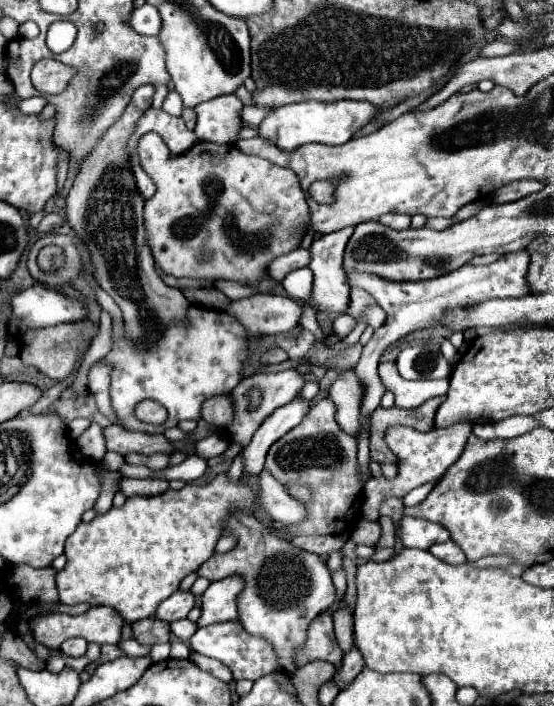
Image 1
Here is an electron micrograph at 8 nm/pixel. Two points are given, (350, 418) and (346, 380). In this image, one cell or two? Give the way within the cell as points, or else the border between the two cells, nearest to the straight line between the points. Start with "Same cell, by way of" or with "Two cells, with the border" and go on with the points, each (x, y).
Same cell, by way of (347, 399)

